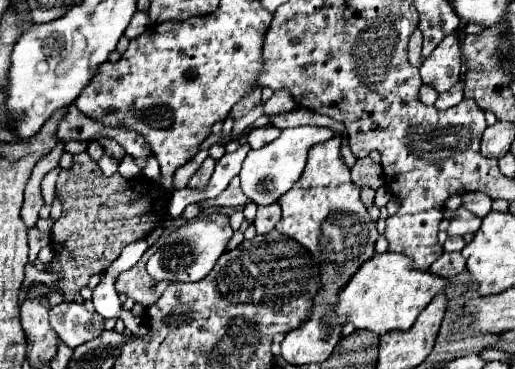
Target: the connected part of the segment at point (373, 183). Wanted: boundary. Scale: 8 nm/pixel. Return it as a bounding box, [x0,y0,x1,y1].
[352,158,384,188]

